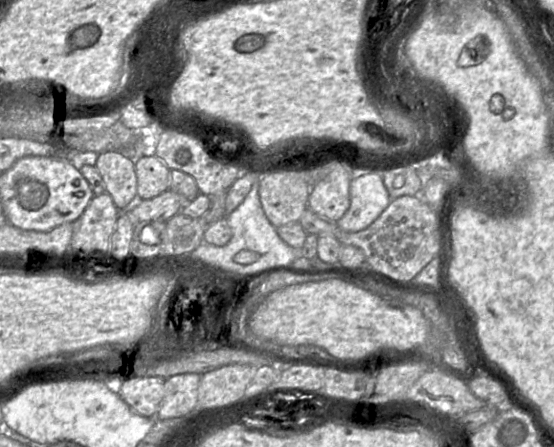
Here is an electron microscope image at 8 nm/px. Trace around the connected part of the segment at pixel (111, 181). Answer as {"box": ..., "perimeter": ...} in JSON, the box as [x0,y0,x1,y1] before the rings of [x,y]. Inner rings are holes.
{"box":[95,151,137,211],"perimeter":[[[120,151],[99,152],[95,166],[107,192],[119,211],[127,209],[137,201],[137,178],[135,160]]]}

